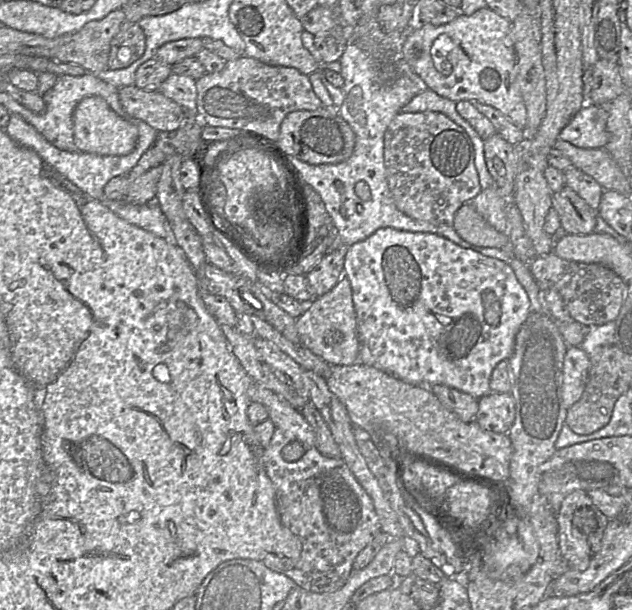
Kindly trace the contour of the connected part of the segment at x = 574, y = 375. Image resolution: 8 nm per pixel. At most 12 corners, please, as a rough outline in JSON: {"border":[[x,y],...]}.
{"border":[[568,347],[561,396],[566,409],[582,396],[590,356]]}

